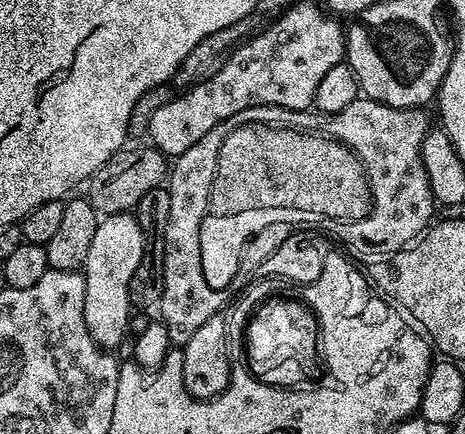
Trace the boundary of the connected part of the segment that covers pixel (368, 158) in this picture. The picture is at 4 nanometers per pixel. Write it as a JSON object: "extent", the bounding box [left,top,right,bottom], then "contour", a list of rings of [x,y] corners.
{"extent":[322,97,437,253],"contour":[[[366,97],[353,101],[353,105],[341,109],[341,113],[328,115],[322,120],[322,134],[332,139],[340,139],[347,147],[358,155],[367,169],[367,180],[371,186],[371,213],[362,220],[364,235],[359,243],[363,247],[372,247],[379,253],[394,253],[415,242],[432,222],[431,214],[437,211],[437,204],[429,187],[429,177],[425,173],[425,165],[421,161],[421,145],[425,141],[425,133],[429,129],[428,112],[413,107],[390,107]]]}

